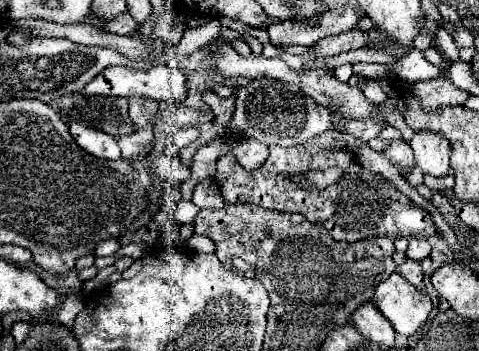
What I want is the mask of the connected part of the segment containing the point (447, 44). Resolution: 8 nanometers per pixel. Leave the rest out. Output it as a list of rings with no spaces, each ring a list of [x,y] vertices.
[[[440,29],[440,31],[438,31],[438,43],[440,43],[442,51],[444,51],[452,61],[458,59],[458,49],[456,49],[456,45],[454,45],[454,41],[452,41],[452,37],[450,37],[450,33],[448,33],[446,29]]]

